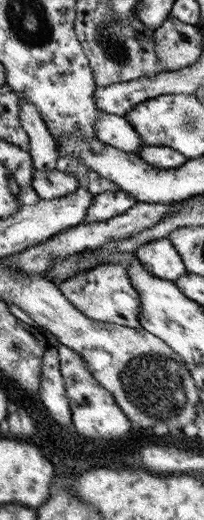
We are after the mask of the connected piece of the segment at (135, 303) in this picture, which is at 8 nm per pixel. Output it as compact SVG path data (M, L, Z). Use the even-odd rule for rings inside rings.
M122 265L98 266L72 276L57 285L62 296L84 316L96 322L142 329L139 323L140 301Z

